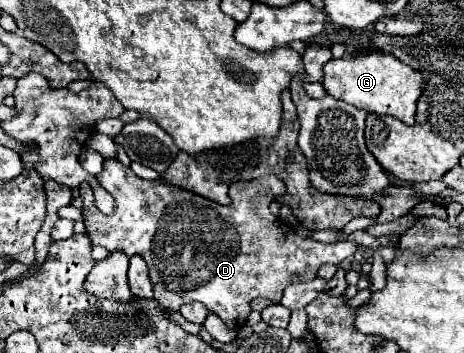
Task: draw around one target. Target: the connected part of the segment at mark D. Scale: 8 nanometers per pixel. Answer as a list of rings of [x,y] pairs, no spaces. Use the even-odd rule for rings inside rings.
[[[108,158],[104,162],[104,170],[98,176],[98,182],[114,196],[116,210],[112,216],[102,214],[94,206],[94,194],[90,186],[80,188],[80,196],[84,200],[84,224],[86,234],[90,236],[92,244],[104,246],[106,250],[122,250],[128,258],[138,254],[146,260],[150,282],[154,284],[154,298],[160,302],[166,310],[180,310],[182,304],[188,302],[202,302],[212,314],[220,316],[224,324],[232,330],[238,330],[246,324],[250,314],[250,302],[258,296],[268,298],[272,302],[280,302],[282,292],[286,286],[294,282],[314,280],[316,272],[322,264],[336,264],[340,266],[344,260],[350,260],[356,252],[356,244],[352,242],[336,242],[336,244],[322,244],[312,238],[300,238],[296,244],[296,234],[278,222],[278,218],[270,212],[270,202],[274,196],[284,194],[284,182],[280,182],[276,176],[262,176],[256,180],[240,180],[230,186],[230,206],[220,206],[204,196],[198,196],[190,190],[166,184],[162,180],[142,180],[138,178],[130,168],[122,166],[116,158]],[[300,240],[308,240],[308,246],[304,248]]]

